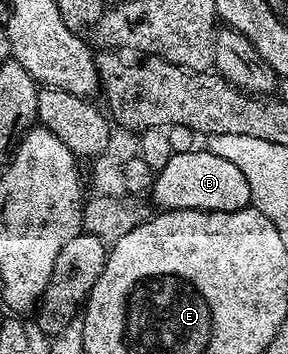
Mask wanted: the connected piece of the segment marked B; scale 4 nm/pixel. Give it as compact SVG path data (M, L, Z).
M189 150L172 152L156 174L156 183L152 185L151 199L156 199L156 208L160 210L202 210L203 212L233 212L251 205L250 182L246 182L246 174L226 158L207 150Z

